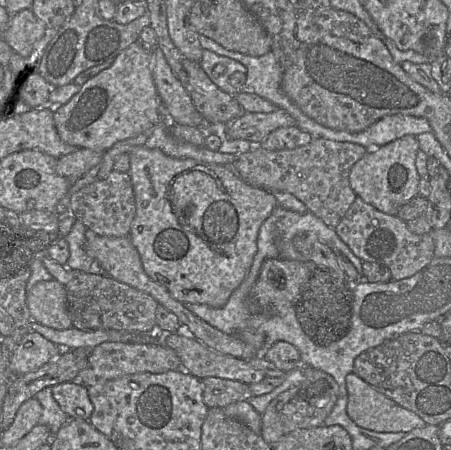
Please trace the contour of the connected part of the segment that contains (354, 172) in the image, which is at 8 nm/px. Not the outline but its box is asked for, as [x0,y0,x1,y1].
[350,135,420,215]

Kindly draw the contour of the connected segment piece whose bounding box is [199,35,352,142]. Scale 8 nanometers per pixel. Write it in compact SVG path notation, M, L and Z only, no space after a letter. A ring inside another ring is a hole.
M199 35L200 45L203 49L207 49L210 51L215 52L218 55L226 56L231 59L234 59L241 64L243 64L247 71L246 71L246 81L241 88L237 88L234 90L236 94L238 93L254 93L259 95L260 97L270 101L273 103L277 108L285 110L290 116L293 117L295 120L295 125L299 127L301 130L309 133L314 138L323 138L328 140L334 140L339 142L351 142L349 140L342 141L342 139L338 139L337 137L347 137L352 135L352 132L348 131L341 131L341 130L334 130L327 127L320 125L319 123L315 122L310 117L306 116L300 108L298 108L282 91L281 89L281 80L282 80L282 68L278 60L276 59L273 52L270 50L268 53L253 57L250 55L245 55L240 52L231 51L224 48L219 43L215 42L214 40L204 36Z

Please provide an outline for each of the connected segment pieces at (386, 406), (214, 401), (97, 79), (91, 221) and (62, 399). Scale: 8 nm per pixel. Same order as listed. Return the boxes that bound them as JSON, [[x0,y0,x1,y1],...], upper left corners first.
[[346,371,426,432],[202,377,253,408],[54,42,164,152],[71,170,136,236],[52,381,93,421]]

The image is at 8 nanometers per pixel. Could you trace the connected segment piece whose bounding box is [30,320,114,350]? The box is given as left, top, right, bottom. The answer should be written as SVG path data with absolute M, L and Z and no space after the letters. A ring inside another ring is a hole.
M30 320L30 329L38 332L48 341L62 350L92 350L97 345L110 341L108 331L82 331L73 326L65 330L56 330Z

